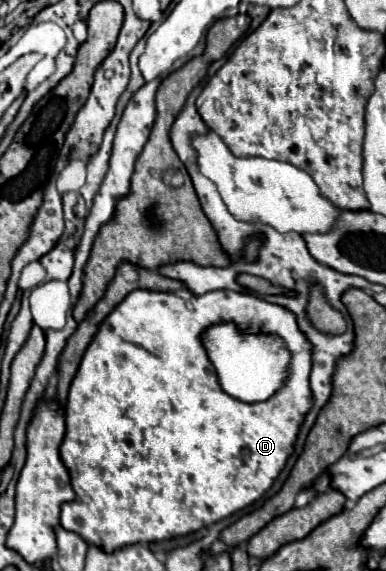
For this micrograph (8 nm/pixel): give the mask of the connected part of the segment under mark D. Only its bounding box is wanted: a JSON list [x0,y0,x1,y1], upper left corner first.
[60,289,314,551]

